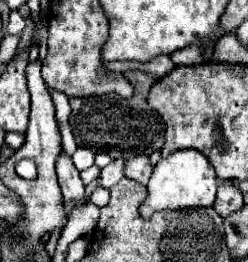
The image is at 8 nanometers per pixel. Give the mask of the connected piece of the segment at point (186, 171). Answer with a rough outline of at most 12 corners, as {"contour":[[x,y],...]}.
{"contour":[[204,153],[158,161],[140,215],[212,207],[218,177]]}

